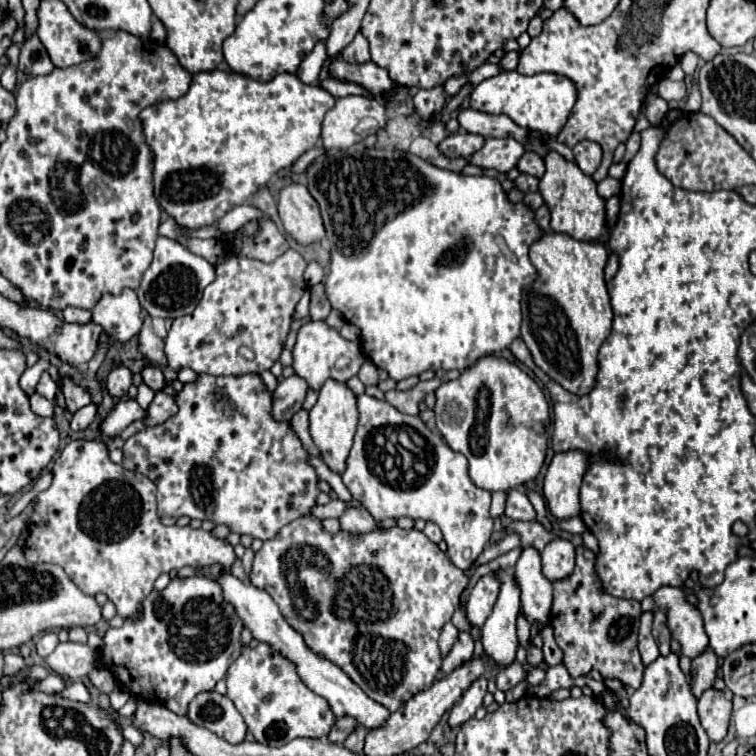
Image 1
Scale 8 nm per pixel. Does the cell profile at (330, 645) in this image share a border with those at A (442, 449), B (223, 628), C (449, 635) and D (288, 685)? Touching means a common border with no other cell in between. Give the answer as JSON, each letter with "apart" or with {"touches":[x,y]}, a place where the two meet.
{"A":{"touches":[454,563]},"B":"apart","C":{"touches":[439,639]},"D":"apart"}

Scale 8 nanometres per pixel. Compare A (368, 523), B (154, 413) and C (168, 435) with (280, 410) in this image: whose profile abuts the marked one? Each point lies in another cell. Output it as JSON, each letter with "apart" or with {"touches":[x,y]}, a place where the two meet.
{"A":"apart","B":"apart","C":{"touches":[272,416]}}

